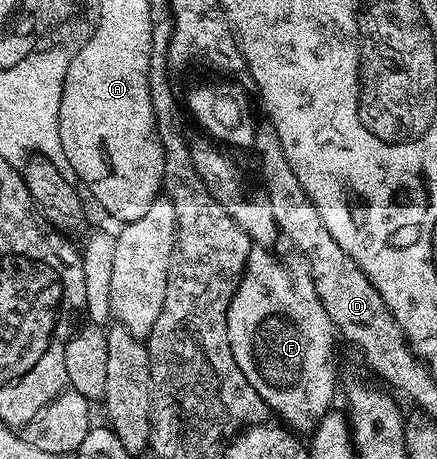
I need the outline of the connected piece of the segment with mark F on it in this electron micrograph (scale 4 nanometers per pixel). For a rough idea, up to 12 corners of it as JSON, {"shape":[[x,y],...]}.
{"shape":[[252,249],[229,348],[268,411],[314,430],[337,331],[311,275]]}

